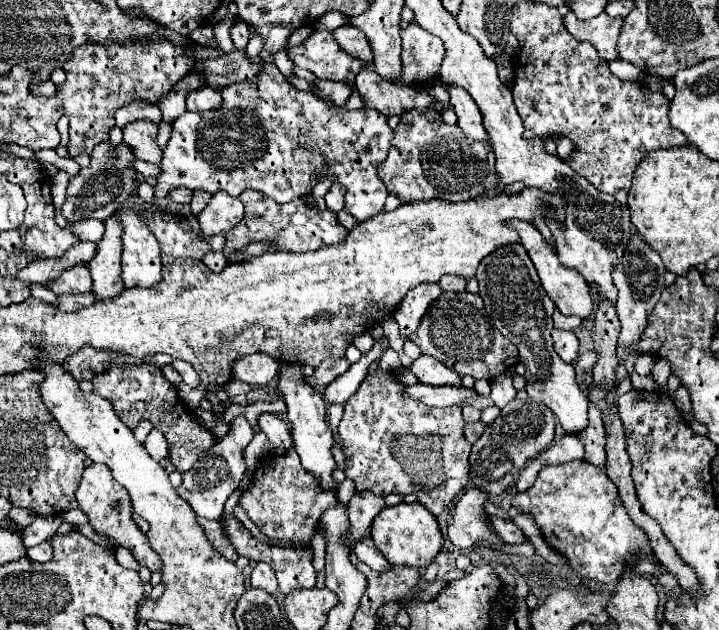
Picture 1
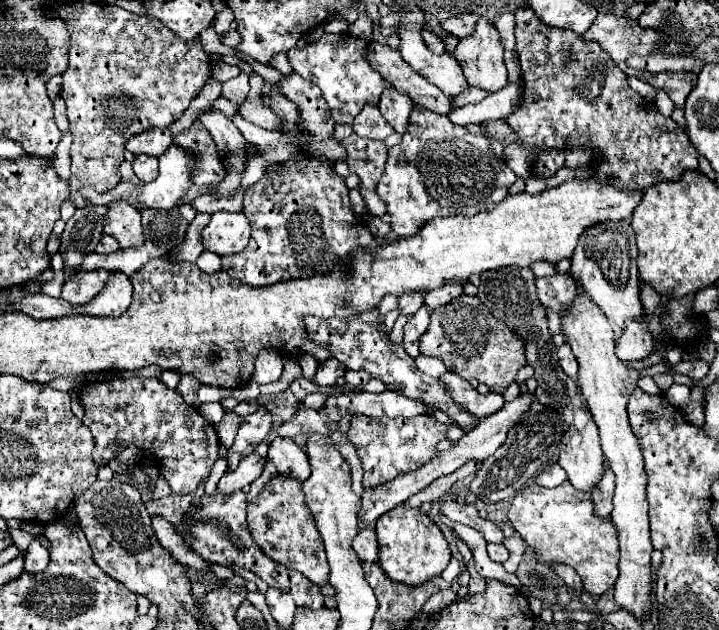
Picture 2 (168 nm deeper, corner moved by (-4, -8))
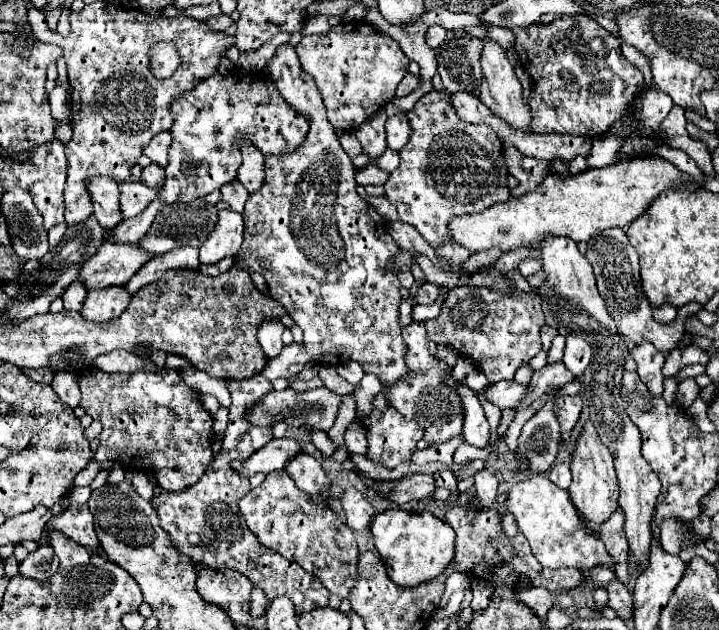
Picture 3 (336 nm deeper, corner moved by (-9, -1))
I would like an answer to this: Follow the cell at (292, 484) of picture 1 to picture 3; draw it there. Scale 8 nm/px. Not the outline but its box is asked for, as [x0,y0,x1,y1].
[238,471,358,599]

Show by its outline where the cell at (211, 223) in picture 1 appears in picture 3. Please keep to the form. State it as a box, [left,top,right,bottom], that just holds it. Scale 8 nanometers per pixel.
[198,211,244,265]

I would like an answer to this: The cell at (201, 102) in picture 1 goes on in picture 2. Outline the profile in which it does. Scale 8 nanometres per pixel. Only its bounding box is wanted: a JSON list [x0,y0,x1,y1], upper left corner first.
[201,108,245,172]

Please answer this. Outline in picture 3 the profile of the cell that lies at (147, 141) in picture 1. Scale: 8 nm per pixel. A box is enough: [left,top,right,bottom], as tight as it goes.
[140,163,166,187]

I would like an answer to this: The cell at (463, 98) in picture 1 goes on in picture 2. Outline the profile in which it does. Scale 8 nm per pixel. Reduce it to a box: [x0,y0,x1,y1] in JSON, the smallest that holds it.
[399,2,469,96]

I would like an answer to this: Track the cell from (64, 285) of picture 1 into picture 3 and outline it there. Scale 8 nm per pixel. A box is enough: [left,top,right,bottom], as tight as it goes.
[80,243,154,289]

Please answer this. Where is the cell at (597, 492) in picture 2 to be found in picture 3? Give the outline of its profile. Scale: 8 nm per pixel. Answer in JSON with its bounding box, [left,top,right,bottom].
[600,509,630,585]

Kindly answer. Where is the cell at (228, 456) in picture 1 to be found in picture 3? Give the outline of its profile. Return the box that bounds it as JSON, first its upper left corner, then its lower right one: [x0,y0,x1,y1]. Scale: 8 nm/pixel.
[240,439,304,477]

